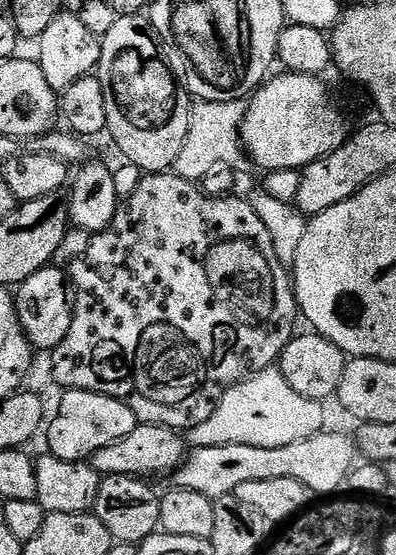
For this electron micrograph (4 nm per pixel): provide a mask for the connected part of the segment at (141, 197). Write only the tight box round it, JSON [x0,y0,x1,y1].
[52,170,300,430]

